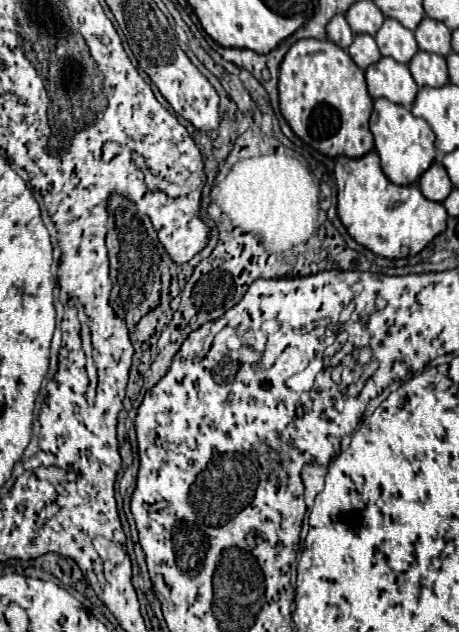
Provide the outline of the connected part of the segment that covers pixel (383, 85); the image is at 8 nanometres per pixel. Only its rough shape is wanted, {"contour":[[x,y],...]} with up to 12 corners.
{"contour":[[384,56],[364,74],[372,98],[412,106],[406,64]]}

